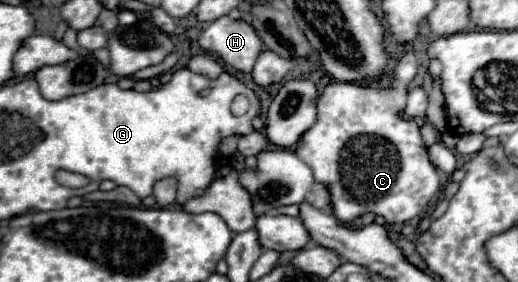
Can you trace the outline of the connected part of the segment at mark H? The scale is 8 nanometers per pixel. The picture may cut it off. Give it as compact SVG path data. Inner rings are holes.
M221 16L209 24L199 36L199 46L205 52L217 54L225 64L249 74L257 56L263 52L263 42L255 28L245 20L231 20Z

